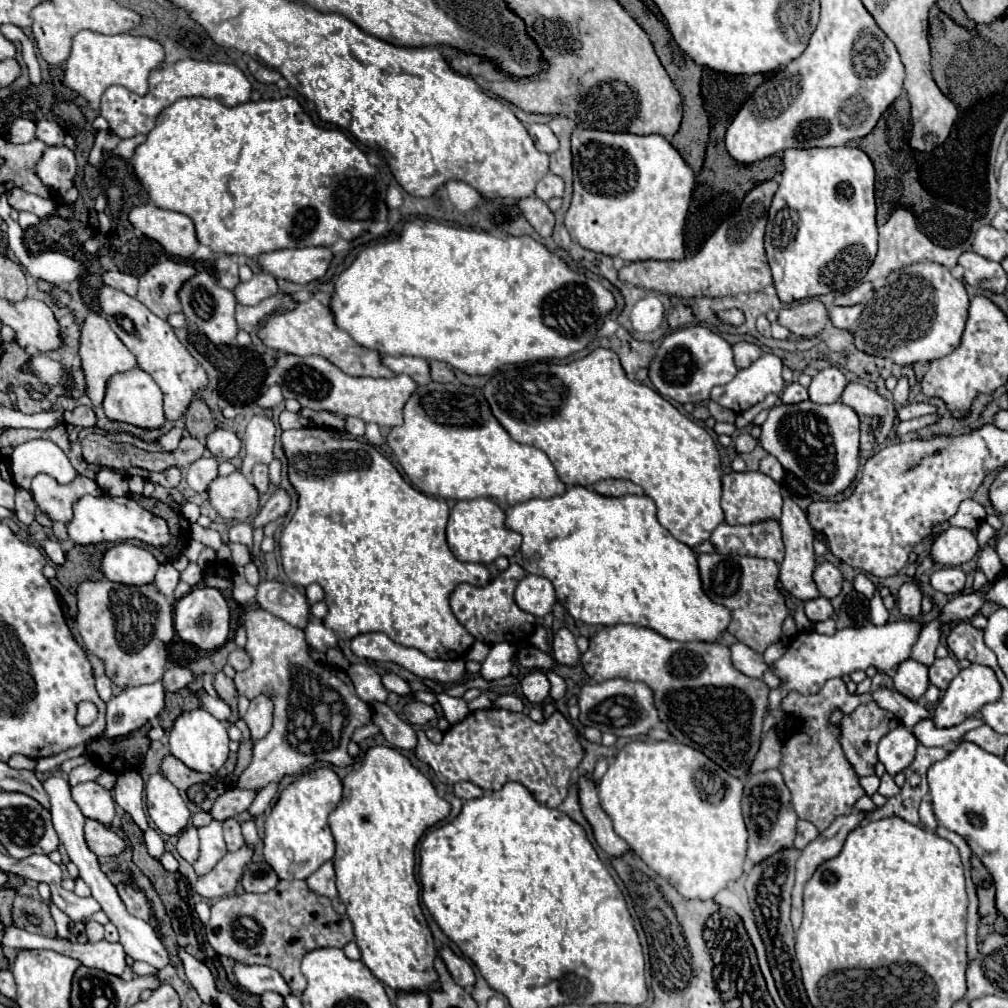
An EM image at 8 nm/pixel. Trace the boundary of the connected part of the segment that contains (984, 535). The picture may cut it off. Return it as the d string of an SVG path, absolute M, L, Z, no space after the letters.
M985 521L979 525L979 529L977 529L977 533L975 533L975 537L977 537L977 541L979 541L981 547L987 545L993 535L995 535L995 529L993 529L989 523L985 523Z

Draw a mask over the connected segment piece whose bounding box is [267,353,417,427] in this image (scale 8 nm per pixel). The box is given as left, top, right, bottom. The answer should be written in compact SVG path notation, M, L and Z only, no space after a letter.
M279 355L275 359L275 365L269 371L271 383L267 385L279 385L285 399L295 399L303 407L321 411L329 409L333 413L345 415L345 417L357 417L365 423L377 423L385 427L395 427L403 423L403 405L415 391L415 381L409 375L395 375L391 379L373 379L373 377L351 377L345 375L339 367L329 363L325 357L319 355Z

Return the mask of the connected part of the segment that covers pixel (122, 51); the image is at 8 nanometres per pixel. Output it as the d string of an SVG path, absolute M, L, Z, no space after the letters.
M79 31L77 35L73 35L73 47L65 61L65 85L71 87L73 91L77 91L87 101L87 107L95 111L95 107L99 105L101 93L109 85L123 85L137 95L145 95L147 93L147 77L153 69L157 69L163 63L163 57L165 57L163 47L149 37L133 37L129 33L101 35L101 33L93 33L93 31Z

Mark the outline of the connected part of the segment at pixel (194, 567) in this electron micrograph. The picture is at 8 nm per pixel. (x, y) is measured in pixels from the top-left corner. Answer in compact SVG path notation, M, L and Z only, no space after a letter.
M189 563L187 569L181 571L181 581L189 583L191 587L195 587L201 579L203 579L203 575L201 575L201 567L197 563Z

